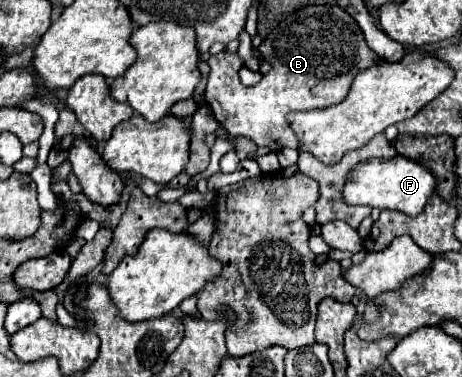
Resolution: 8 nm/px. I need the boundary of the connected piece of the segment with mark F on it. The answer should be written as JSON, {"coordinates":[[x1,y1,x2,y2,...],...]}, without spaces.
{"coordinates":[[397,155,387,161,371,159,355,165,353,171,347,175,343,195,349,205,371,205,371,207,379,207,381,211,383,209,403,211,415,217,425,209,425,203,435,191,435,183,437,183,437,175,433,175,427,167,421,167,421,163,413,163,411,159]]}

